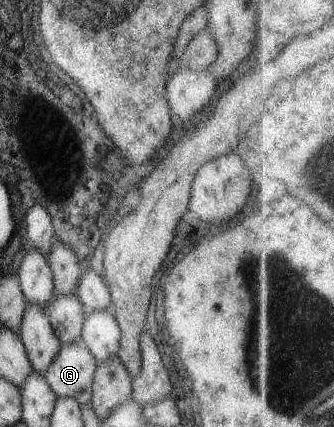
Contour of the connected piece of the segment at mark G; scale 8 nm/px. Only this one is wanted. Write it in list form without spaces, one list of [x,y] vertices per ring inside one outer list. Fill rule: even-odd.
[[[82,343],[61,345],[44,377],[57,398],[74,399],[79,406],[91,401],[91,384],[97,362]]]

